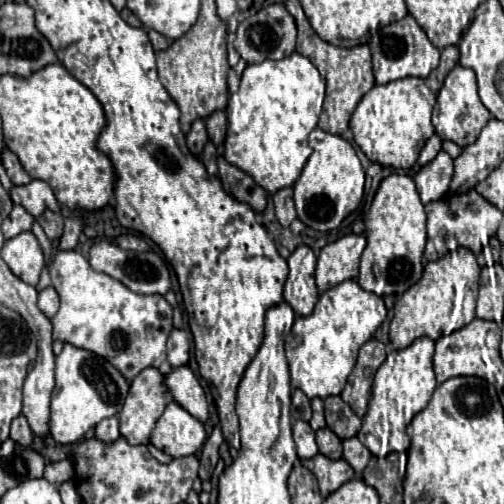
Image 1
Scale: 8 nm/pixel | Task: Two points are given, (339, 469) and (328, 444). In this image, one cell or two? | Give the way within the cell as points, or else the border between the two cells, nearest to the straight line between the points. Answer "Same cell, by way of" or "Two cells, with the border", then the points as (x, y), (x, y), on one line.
Two cells, with the border (319, 453), (324, 454), (325, 456), (332, 458), (333, 460), (338, 460), (342, 457)

